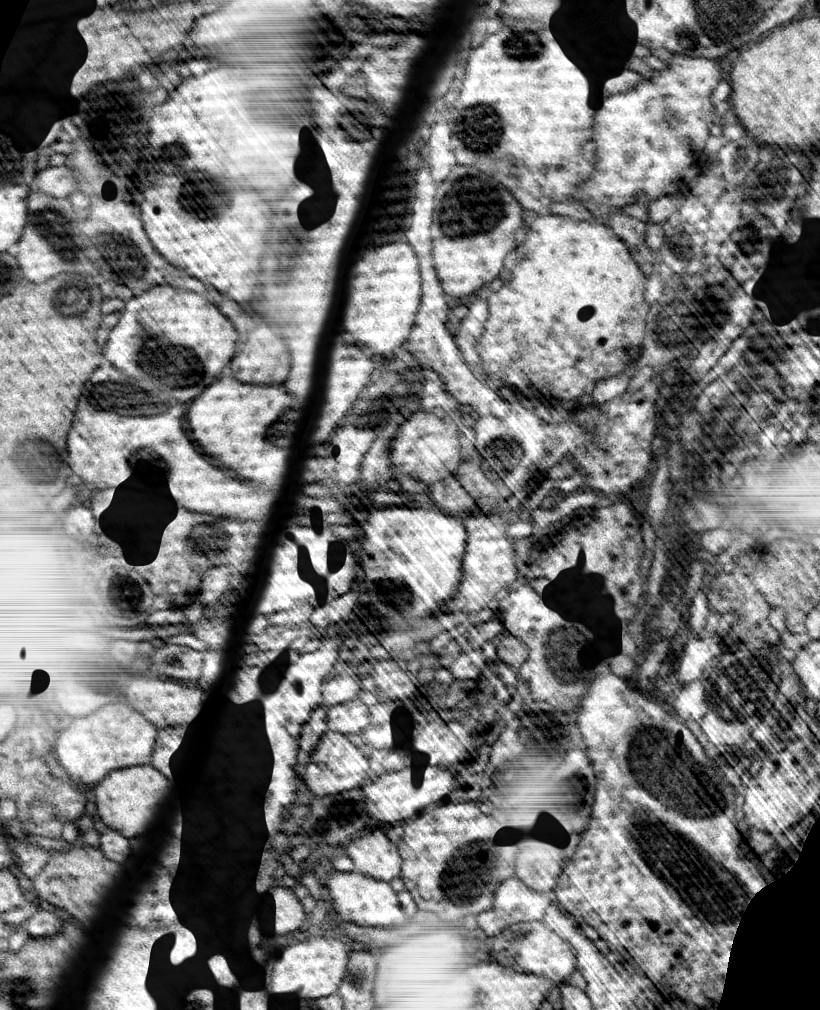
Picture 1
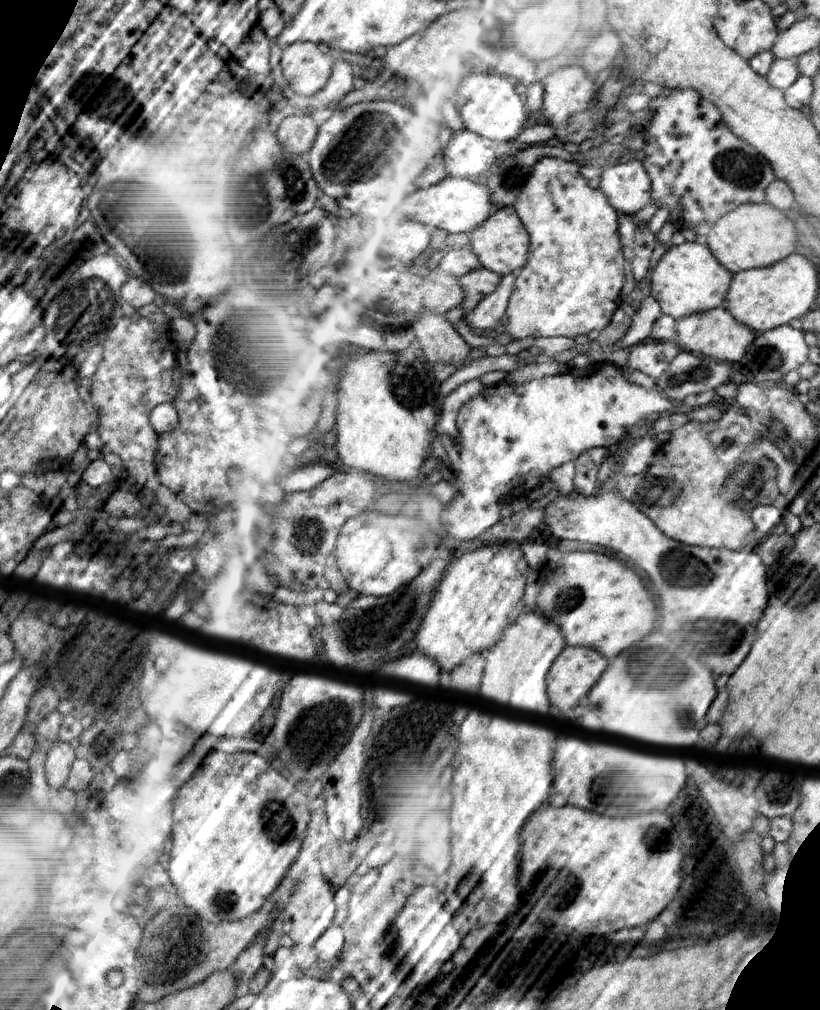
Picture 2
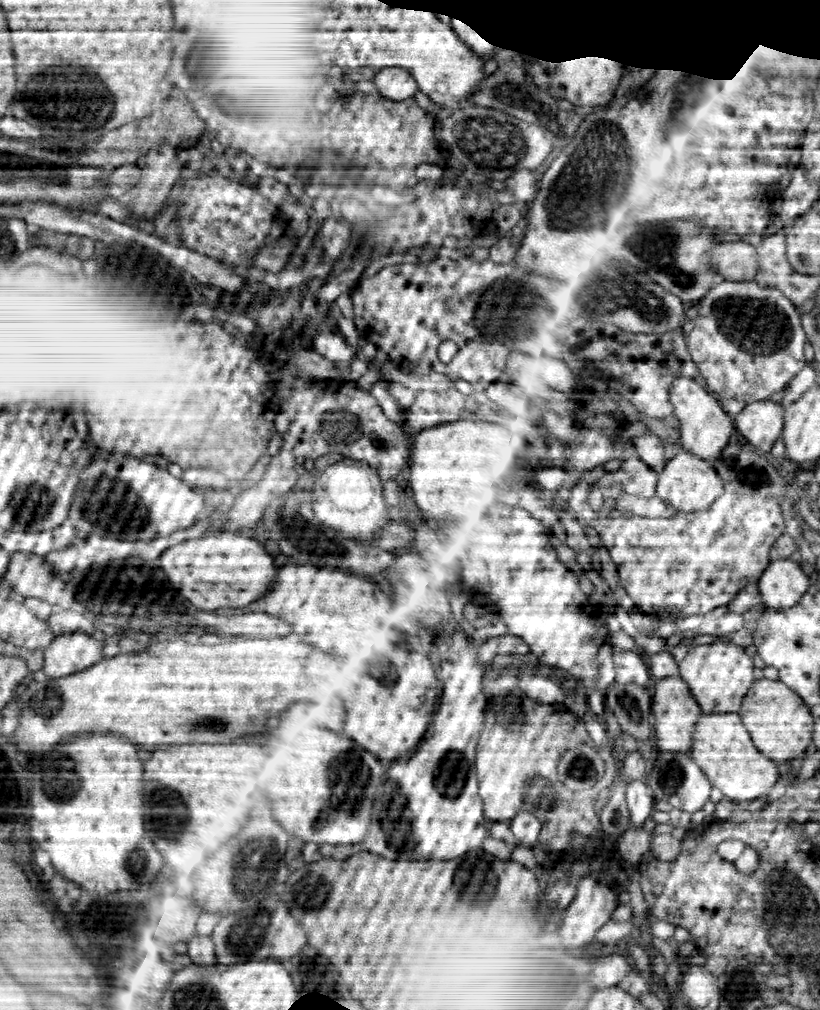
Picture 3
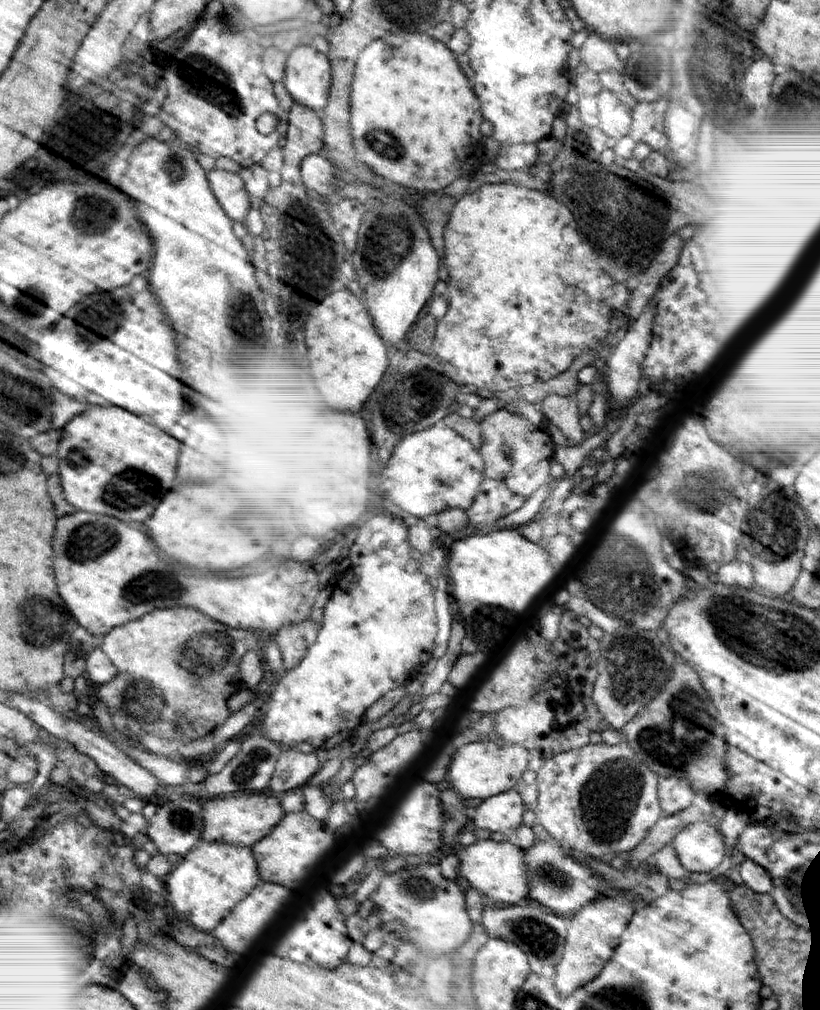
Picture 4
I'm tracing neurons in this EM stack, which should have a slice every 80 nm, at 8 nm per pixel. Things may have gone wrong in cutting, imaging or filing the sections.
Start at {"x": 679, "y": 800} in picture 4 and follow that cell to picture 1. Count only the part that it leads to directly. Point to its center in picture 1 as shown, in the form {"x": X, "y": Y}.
{"x": 539, "y": 864}

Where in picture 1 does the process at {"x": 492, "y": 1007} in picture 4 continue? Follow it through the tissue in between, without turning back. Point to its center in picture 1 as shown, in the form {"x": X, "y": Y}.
{"x": 314, "y": 968}

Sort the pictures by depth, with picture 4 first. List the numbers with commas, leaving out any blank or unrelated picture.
4, 2, 3, 1

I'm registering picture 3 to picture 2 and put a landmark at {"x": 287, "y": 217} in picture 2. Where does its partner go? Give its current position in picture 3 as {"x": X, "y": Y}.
{"x": 664, "y": 280}

